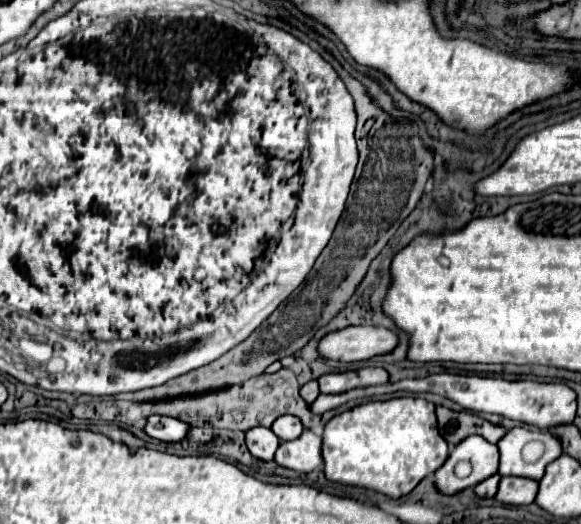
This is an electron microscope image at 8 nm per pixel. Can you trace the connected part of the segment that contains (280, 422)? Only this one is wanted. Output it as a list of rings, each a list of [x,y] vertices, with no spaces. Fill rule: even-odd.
[[[282,415],[272,423],[272,431],[280,441],[292,441],[302,433],[302,423],[296,415]]]

